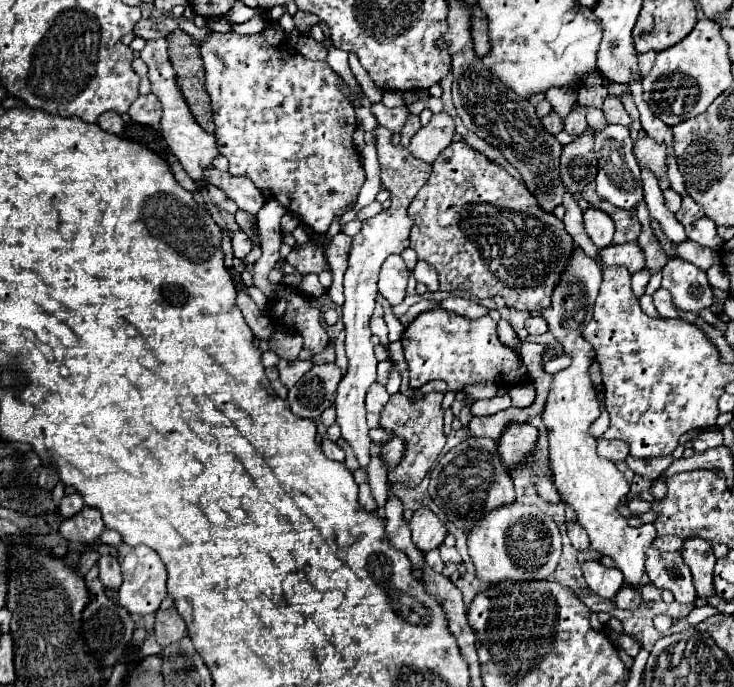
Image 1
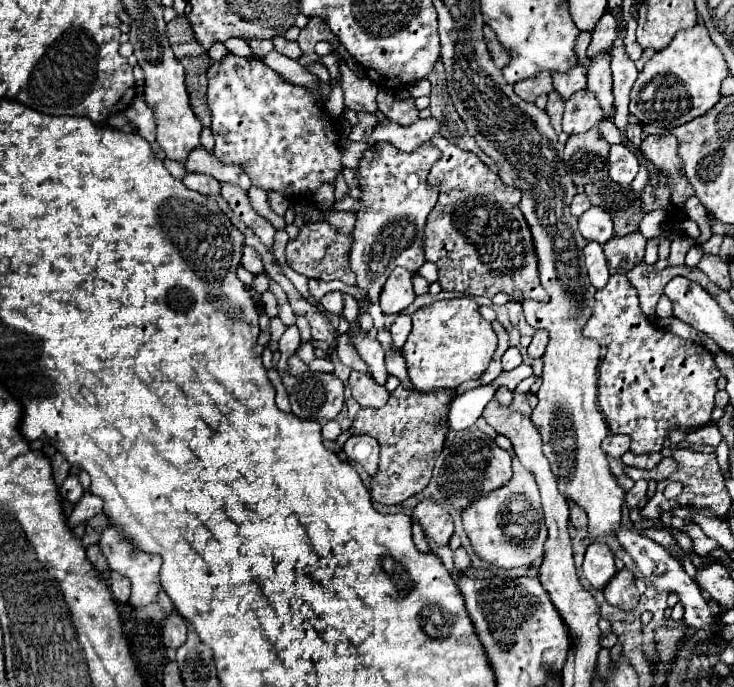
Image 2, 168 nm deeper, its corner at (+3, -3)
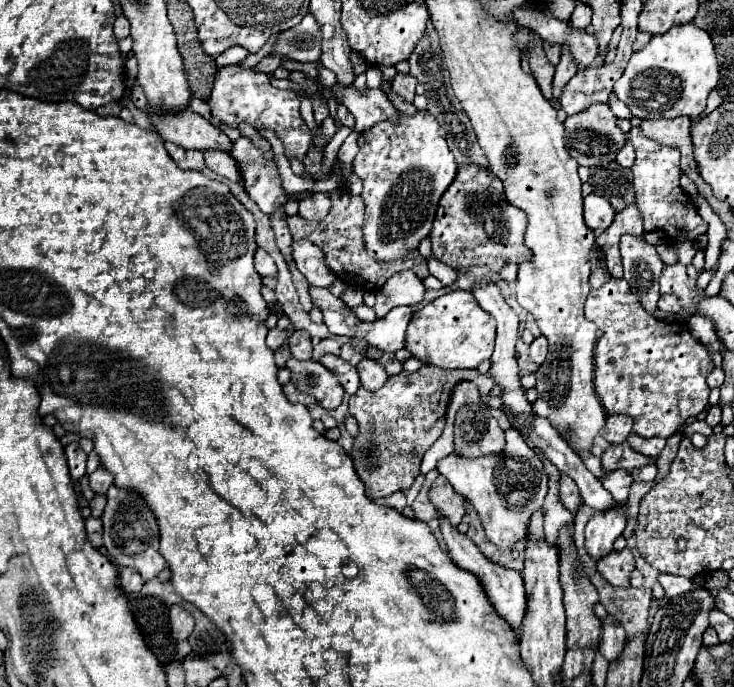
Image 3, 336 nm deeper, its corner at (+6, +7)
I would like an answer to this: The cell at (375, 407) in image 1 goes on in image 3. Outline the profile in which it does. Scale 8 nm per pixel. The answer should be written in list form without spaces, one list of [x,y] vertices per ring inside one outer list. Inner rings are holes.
[[[362,359],[362,361],[356,365],[356,371],[358,371],[358,375],[360,375],[360,385],[362,385],[364,389],[368,389],[368,391],[378,391],[378,389],[386,383],[386,379],[388,379],[384,367],[378,365],[378,363],[372,361],[372,359]]]

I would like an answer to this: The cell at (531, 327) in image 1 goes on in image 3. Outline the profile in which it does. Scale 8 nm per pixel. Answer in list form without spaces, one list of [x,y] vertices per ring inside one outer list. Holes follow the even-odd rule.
[[[540,335],[540,337],[536,337],[536,339],[532,341],[532,345],[530,345],[530,359],[532,359],[536,365],[540,365],[540,363],[544,361],[544,357],[546,357],[546,351],[548,351],[548,341],[546,341],[544,335]]]

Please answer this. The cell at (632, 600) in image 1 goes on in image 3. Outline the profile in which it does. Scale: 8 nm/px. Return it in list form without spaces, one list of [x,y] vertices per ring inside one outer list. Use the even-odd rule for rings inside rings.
[[[628,549],[616,553],[612,551],[608,557],[602,557],[598,563],[598,573],[616,589],[628,589],[630,587],[630,573],[636,569],[634,557]]]

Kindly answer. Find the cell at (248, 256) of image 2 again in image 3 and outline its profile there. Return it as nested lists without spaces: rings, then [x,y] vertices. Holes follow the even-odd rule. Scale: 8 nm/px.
[[[258,247],[254,253],[254,267],[262,277],[276,277],[276,263],[262,247]]]

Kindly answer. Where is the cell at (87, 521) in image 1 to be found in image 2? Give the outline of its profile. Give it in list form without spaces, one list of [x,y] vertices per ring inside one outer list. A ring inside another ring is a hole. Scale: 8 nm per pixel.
[[[85,491],[83,499],[79,499],[73,515],[69,517],[69,525],[77,527],[79,523],[85,523],[89,517],[93,517],[101,511],[103,511],[103,499],[99,499],[97,495],[89,495],[89,491]]]

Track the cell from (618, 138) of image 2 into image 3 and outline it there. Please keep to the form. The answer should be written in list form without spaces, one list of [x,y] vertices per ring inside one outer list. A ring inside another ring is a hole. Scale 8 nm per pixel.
[[[632,127],[628,133],[624,133],[624,137],[636,149],[632,179],[636,191],[636,207],[644,219],[644,231],[664,231],[670,241],[676,241],[676,235],[694,241],[700,233],[706,231],[706,223],[680,186],[680,151],[644,137],[638,127]]]

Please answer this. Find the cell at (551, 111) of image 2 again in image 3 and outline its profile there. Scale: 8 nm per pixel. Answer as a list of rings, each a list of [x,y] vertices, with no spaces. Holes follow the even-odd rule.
[[[564,51],[562,57],[560,57],[560,63],[556,65],[556,73],[554,73],[554,81],[552,81],[552,95],[554,95],[554,99],[560,97],[564,85],[576,75],[576,71],[578,71],[578,67],[570,59],[568,51]]]

